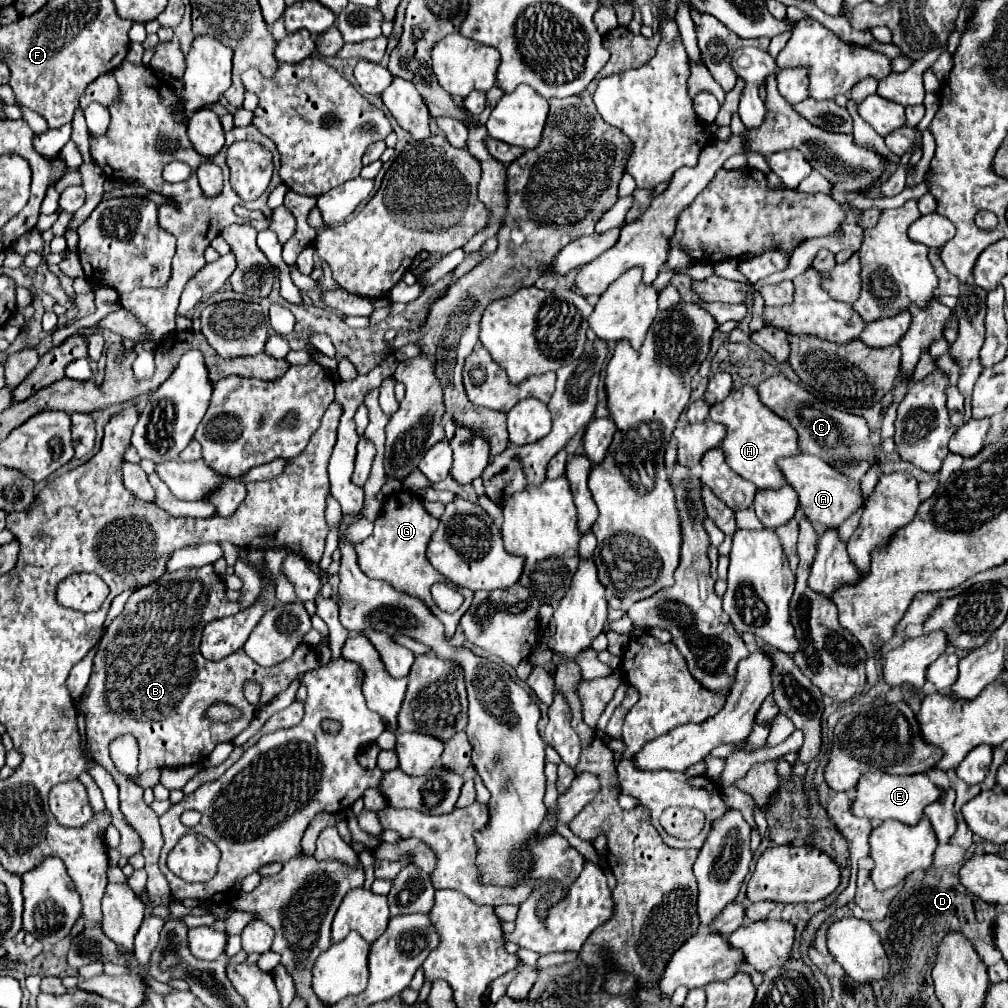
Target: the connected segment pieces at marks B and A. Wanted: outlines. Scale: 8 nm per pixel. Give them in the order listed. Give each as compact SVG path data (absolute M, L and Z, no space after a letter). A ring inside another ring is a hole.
M242 558L236 560L234 573L244 582L238 602L230 602L226 598L224 582L210 564L202 568L166 572L158 582L138 588L128 598L122 614L106 628L94 656L90 682L92 692L80 702L86 714L88 752L114 776L114 782L120 788L120 808L144 842L148 872L146 888L156 906L170 904L168 882L158 870L158 856L164 844L160 824L154 810L144 804L142 788L130 782L112 764L108 744L122 734L132 734L140 748L138 772L148 768L198 764L210 756L218 742L234 740L250 724L256 706L252 706L244 696L246 682L260 684L260 702L266 704L284 692L292 680L298 678L298 674L316 670L316 666L320 666L318 650L308 644L298 646L292 658L272 668L258 666L244 650L230 654L220 662L208 662L200 654L200 636L208 622L250 608L256 604L262 588L268 582L275 585L269 570L258 570ZM216 702L226 702L234 708L240 708L240 720L232 720L232 724L210 722L206 718L206 710Z
M800 454L796 458L784 458L780 460L780 472L784 480L796 490L800 498L800 510L810 522L822 522L824 526L838 528L852 512L862 506L860 486L836 472L830 464L824 464L824 460L816 456Z

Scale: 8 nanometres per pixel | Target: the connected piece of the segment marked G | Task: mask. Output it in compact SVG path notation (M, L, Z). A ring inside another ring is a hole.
M402 490L402 492L396 492L392 494L386 502L384 502L384 512L382 516L374 522L374 532L360 544L356 544L356 554L358 554L358 564L360 564L360 570L368 576L368 578L380 578L384 582L388 582L390 586L394 586L396 590L400 592L406 592L410 596L416 596L420 600L424 600L424 604L434 610L434 614L444 622L446 626L446 636L450 638L462 618L462 614L468 610L468 606L472 604L472 592L470 590L464 590L462 596L464 596L464 604L454 612L454 614L448 614L448 612L442 612L432 596L430 596L430 586L434 582L442 582L444 576L428 562L426 558L426 546L434 534L434 530L438 528L438 520L432 518L422 502L418 500L418 496Z

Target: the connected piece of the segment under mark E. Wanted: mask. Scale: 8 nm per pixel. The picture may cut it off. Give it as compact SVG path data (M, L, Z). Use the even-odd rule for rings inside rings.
M864 772L860 776L856 788L856 796L852 802L852 814L864 816L868 820L898 820L902 824L916 824L924 814L924 808L938 800L940 788L930 782L926 774L912 774L912 776L892 776L886 772Z

